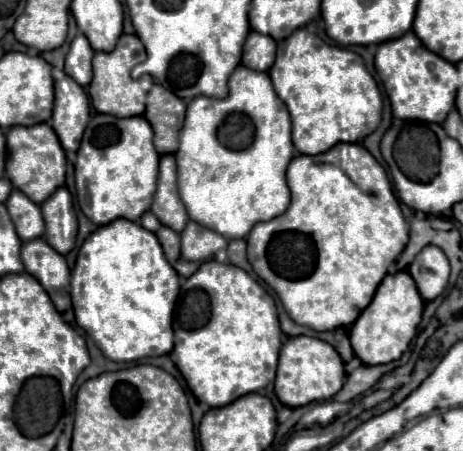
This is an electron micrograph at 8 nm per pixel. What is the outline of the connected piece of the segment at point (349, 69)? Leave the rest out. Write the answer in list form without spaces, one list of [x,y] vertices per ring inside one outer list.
[[[297,29],[287,41],[277,43],[277,59],[269,77],[289,109],[293,145],[299,153],[325,153],[341,141],[361,143],[381,123],[381,93],[363,59],[349,49],[327,45],[307,29]]]

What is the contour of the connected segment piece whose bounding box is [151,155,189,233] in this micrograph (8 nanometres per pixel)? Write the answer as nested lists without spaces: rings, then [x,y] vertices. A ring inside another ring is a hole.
[[[161,155],[159,163],[159,183],[157,193],[153,197],[151,213],[173,231],[181,233],[185,229],[189,217],[185,211],[185,205],[179,199],[177,193],[177,175],[175,175],[175,157],[173,155]]]

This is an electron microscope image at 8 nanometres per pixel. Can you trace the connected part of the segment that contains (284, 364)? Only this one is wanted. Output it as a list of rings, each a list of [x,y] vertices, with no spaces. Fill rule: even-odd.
[[[291,337],[279,355],[275,393],[287,407],[301,407],[311,401],[331,399],[345,381],[345,369],[339,353],[325,341],[315,337]]]

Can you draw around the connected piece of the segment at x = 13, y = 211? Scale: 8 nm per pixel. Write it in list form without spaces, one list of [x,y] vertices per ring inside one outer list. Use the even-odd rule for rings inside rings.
[[[15,189],[5,205],[9,209],[9,215],[15,223],[15,229],[17,229],[17,235],[21,237],[21,241],[31,241],[31,239],[43,235],[41,209],[39,209],[39,205],[33,205],[33,201],[29,201],[29,197],[25,197],[21,191]]]

